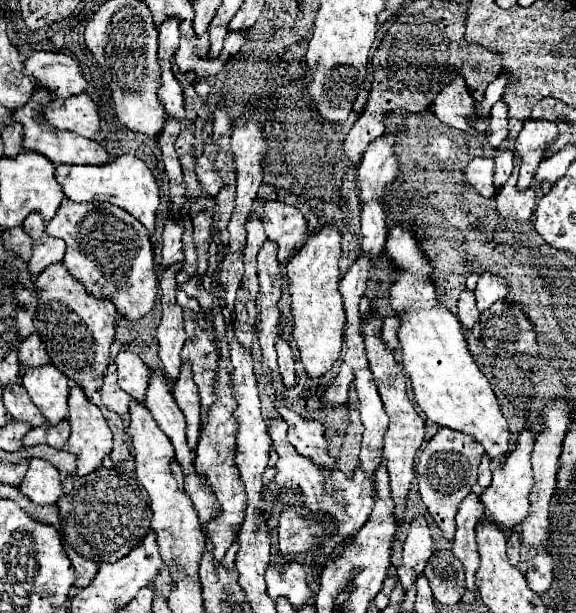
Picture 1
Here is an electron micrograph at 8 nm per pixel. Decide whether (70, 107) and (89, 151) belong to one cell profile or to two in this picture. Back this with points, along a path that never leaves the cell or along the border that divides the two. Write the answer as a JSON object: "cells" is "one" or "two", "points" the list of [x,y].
{"cells":"two","points":[[55,98],[42,111],[42,117],[46,119],[47,124],[50,124],[57,130],[76,132],[79,136],[94,139]]}

